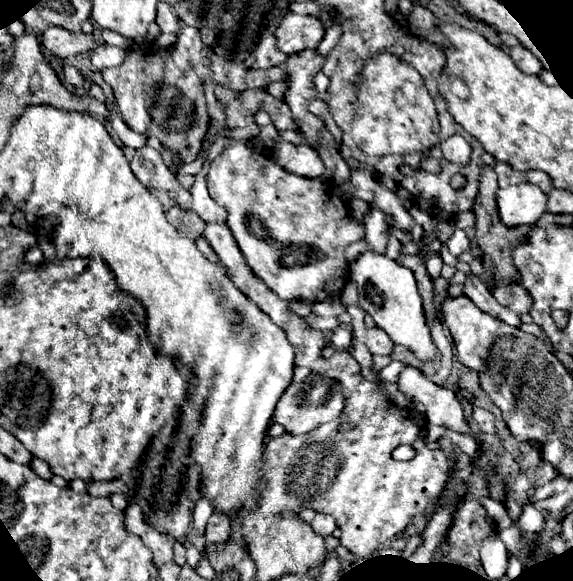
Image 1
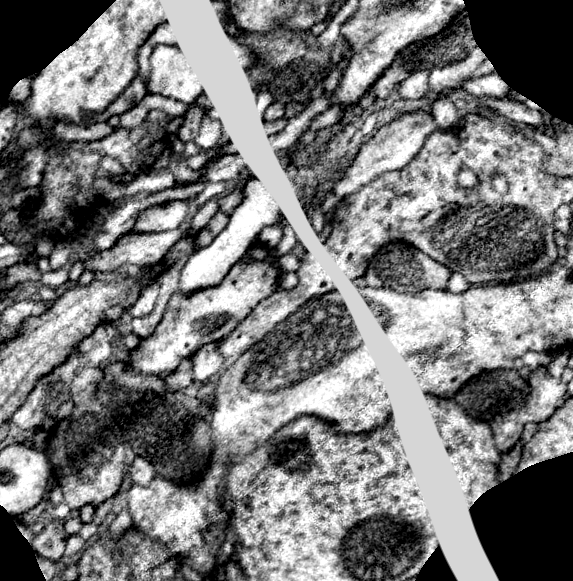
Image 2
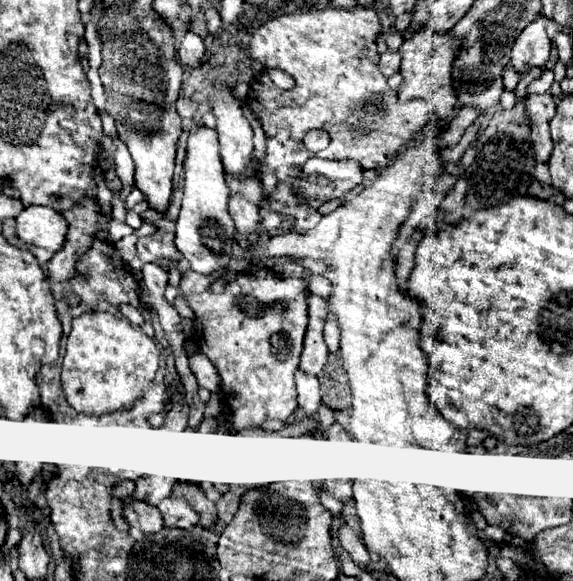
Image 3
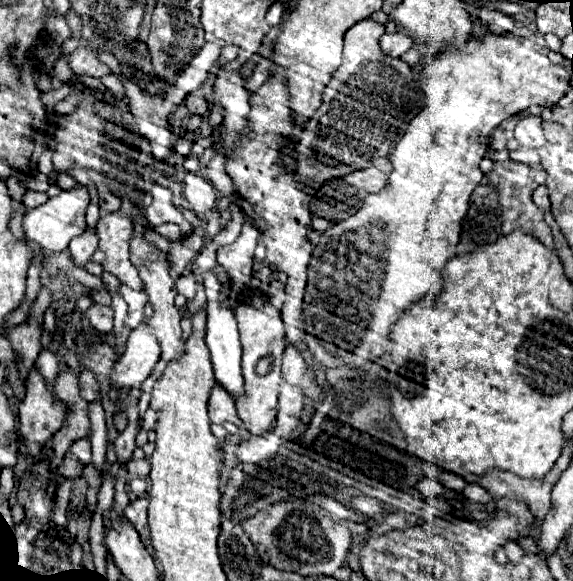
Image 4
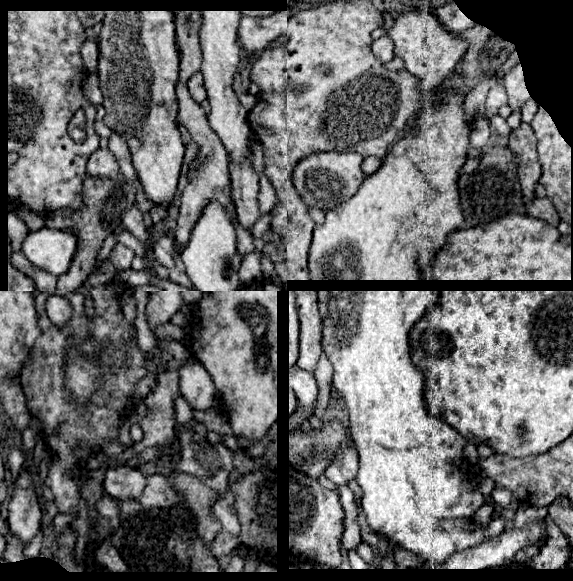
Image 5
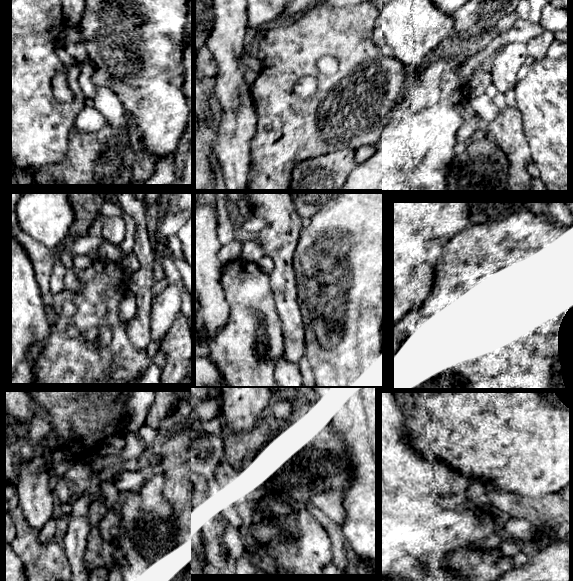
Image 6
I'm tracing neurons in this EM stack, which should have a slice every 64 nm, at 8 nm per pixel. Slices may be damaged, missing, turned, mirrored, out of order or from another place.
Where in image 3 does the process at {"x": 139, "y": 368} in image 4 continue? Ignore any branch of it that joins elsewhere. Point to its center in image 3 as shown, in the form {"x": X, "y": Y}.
{"x": 192, "y": 283}

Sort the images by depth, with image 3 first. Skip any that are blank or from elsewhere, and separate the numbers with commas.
3, 1, 5, 6, 2, 4

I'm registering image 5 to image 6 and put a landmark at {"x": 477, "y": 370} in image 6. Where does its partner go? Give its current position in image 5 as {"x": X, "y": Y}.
{"x": 459, "y": 329}

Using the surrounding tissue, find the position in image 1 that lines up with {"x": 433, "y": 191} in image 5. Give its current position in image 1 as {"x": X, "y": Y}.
{"x": 205, "y": 449}

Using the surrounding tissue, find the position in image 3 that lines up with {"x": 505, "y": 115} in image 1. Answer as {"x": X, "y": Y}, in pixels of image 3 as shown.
{"x": 9, "y": 299}

